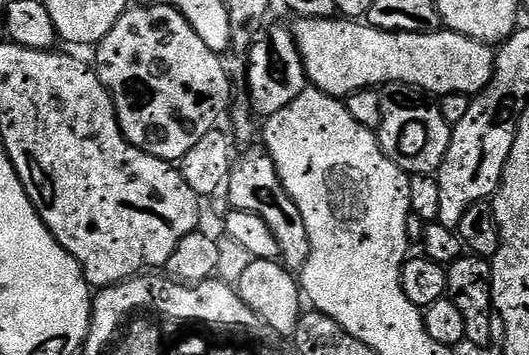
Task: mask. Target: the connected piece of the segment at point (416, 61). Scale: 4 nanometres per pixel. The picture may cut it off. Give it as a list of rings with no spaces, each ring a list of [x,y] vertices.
[[[300,17],[294,22],[295,44],[307,68],[310,84],[330,97],[346,99],[362,89],[379,89],[385,85],[413,85],[428,95],[444,97],[450,93],[479,93],[495,73],[496,50],[490,45],[469,39],[460,33],[390,33],[359,21],[309,19]]]

